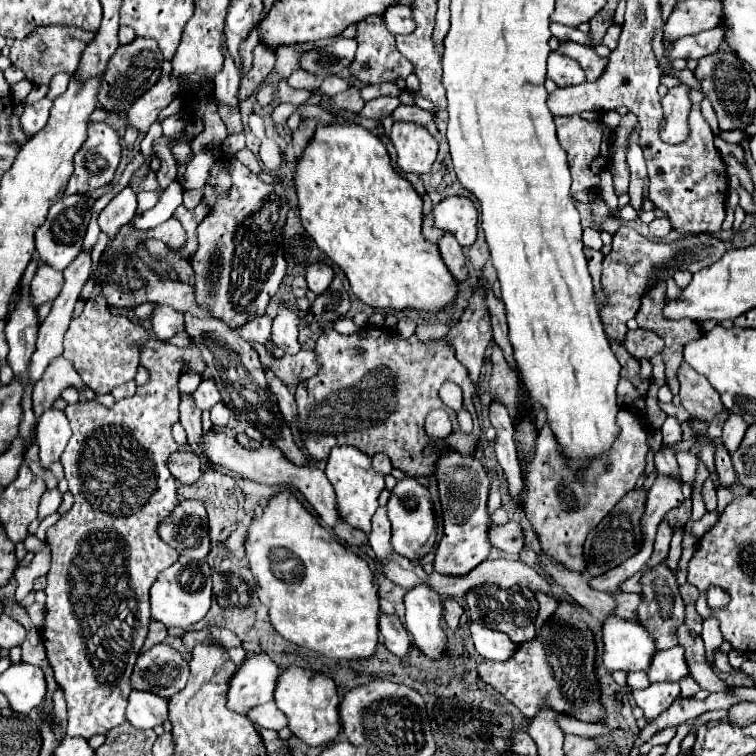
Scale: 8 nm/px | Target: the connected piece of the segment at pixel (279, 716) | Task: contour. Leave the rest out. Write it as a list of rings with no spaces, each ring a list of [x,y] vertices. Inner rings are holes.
[[[267,702],[263,706],[257,706],[247,712],[247,718],[257,724],[259,728],[269,728],[269,730],[281,730],[287,726],[285,714],[275,706],[275,702]]]

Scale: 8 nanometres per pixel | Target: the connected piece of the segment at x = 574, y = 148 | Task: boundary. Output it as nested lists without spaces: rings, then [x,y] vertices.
[[[565,116],[565,118],[555,118],[557,126],[557,138],[561,148],[567,152],[567,162],[571,168],[571,178],[573,186],[571,192],[587,192],[587,190],[597,190],[601,186],[601,168],[607,164],[609,158],[609,138],[611,130],[603,124],[601,120],[583,120],[581,116]]]

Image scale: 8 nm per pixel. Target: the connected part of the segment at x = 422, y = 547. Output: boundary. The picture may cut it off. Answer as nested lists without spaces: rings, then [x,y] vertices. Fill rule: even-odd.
[[[413,478],[399,480],[397,486],[391,490],[387,512],[389,512],[391,526],[393,526],[391,544],[399,556],[405,556],[409,560],[419,560],[431,552],[435,544],[435,516],[433,516],[431,496],[425,486],[421,486]]]

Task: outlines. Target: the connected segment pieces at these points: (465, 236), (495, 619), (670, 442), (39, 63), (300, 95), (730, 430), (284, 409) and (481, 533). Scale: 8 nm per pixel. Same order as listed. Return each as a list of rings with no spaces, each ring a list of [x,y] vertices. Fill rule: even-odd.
[[[445,198],[435,208],[435,224],[443,232],[451,232],[461,246],[471,246],[477,238],[479,212],[469,198]]]
[[[495,584],[491,586],[477,586],[467,592],[467,606],[471,620],[485,624],[487,628],[493,628],[497,632],[505,632],[513,642],[523,644],[535,636],[535,618],[537,618],[537,600],[525,598],[525,594],[519,594],[521,588],[499,588]]]
[[[673,416],[665,418],[665,422],[661,426],[661,434],[663,434],[663,444],[667,444],[667,446],[677,446],[683,440],[681,438],[681,434],[683,434],[681,432],[681,424]]]
[[[49,26],[49,28],[37,28],[37,32],[31,32],[25,40],[15,40],[11,46],[11,62],[15,68],[23,70],[27,80],[35,86],[49,84],[49,80],[57,72],[69,72],[73,74],[79,66],[81,52],[87,48],[87,44],[95,38],[93,32],[81,32],[81,28],[65,28],[65,26]]]
[[[283,80],[277,88],[277,94],[279,94],[279,102],[289,102],[289,104],[305,104],[309,98],[311,98],[311,92],[309,90],[295,90],[295,88],[289,88],[289,84]]]
[[[729,414],[727,422],[725,422],[725,426],[723,426],[723,436],[721,436],[721,440],[723,440],[725,448],[727,448],[731,454],[733,454],[733,452],[737,450],[737,446],[741,444],[741,440],[743,440],[743,436],[745,436],[745,430],[747,430],[745,420],[741,420],[741,416]]]
[[[273,376],[269,388],[271,388],[271,392],[275,394],[275,398],[277,398],[277,402],[279,402],[279,410],[281,410],[281,414],[283,414],[283,418],[285,418],[287,422],[291,422],[291,420],[295,418],[295,414],[297,414],[297,404],[295,404],[293,392],[291,392],[277,376]]]
[[[431,440],[425,452],[439,452],[433,476],[437,478],[439,488],[439,502],[441,502],[441,516],[443,516],[443,538],[435,552],[435,570],[439,574],[449,576],[463,576],[469,574],[477,564],[487,560],[489,556],[489,528],[491,518],[487,512],[487,492],[489,492],[489,478],[487,472],[473,454],[461,454],[449,448],[447,440]]]

